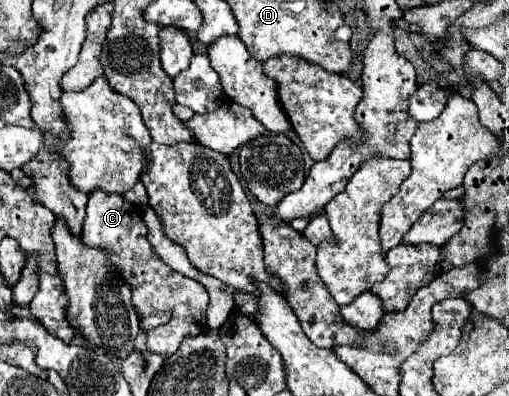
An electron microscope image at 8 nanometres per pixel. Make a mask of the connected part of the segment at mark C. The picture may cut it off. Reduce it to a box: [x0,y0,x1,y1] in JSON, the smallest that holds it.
[81,190,209,356]

